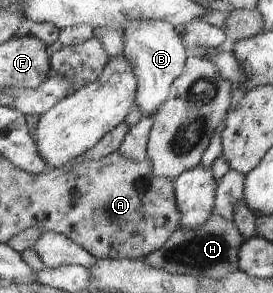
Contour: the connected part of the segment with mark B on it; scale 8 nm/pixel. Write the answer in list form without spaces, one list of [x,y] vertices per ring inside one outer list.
[[[132,21],[123,27],[127,34],[127,48],[124,54],[132,61],[139,77],[139,98],[137,103],[143,117],[154,116],[170,99],[174,84],[186,73],[190,53],[177,26],[165,21]]]

